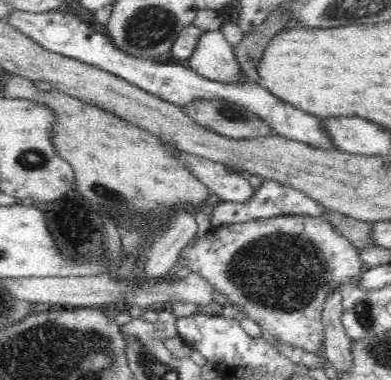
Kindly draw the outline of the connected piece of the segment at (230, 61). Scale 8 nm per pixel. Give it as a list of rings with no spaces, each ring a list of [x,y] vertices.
[[[220,29],[203,35],[194,57],[188,59],[188,63],[198,75],[218,83],[244,85],[252,82],[244,74],[232,43],[225,38]]]

